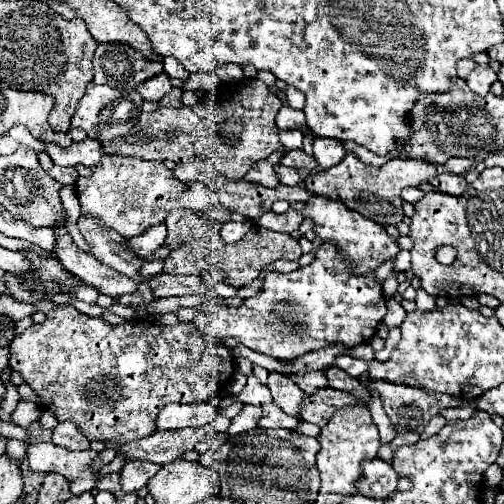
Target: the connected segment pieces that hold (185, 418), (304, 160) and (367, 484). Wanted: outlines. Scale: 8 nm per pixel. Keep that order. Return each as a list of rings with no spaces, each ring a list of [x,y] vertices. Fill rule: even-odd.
[[[173,403],[167,405],[159,417],[155,419],[157,431],[169,431],[169,429],[185,429],[185,427],[199,427],[199,417],[203,419],[203,415],[211,417],[215,415],[215,409],[209,403],[193,403],[193,405],[181,405],[181,403]]]
[[[291,149],[287,151],[287,155],[281,157],[281,163],[287,165],[287,167],[295,167],[295,169],[309,169],[309,171],[315,171],[317,169],[317,161],[307,155],[303,149]]]
[[[381,459],[373,463],[363,463],[363,479],[359,481],[359,491],[373,499],[385,499],[397,489],[397,473],[391,465]]]

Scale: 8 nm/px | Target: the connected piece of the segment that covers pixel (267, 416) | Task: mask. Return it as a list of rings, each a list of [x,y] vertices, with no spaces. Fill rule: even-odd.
[[[265,403],[263,405],[263,417],[259,421],[259,427],[263,429],[277,429],[277,427],[285,427],[285,429],[295,429],[301,423],[301,419],[287,415],[285,411],[281,411],[275,403]]]

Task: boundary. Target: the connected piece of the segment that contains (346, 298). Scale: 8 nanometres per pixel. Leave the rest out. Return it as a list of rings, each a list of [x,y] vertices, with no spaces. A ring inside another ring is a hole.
[[[323,243],[313,263],[293,273],[267,273],[261,293],[251,297],[251,301],[259,301],[259,307],[251,307],[249,299],[245,299],[239,309],[221,307],[215,313],[199,313],[193,325],[203,335],[219,341],[233,337],[245,347],[265,355],[297,359],[333,343],[367,343],[387,313],[381,283],[375,275],[355,275],[355,271],[347,271],[347,263],[339,259],[333,243]]]

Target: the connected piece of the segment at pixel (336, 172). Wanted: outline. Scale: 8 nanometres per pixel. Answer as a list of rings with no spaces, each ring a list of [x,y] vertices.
[[[349,153],[337,167],[311,173],[305,179],[305,189],[313,195],[325,195],[331,199],[335,197],[381,225],[397,225],[405,217],[401,191],[405,187],[419,187],[427,183],[429,177],[435,177],[435,165],[423,159],[391,159],[381,167],[371,167],[365,165],[355,153]]]

